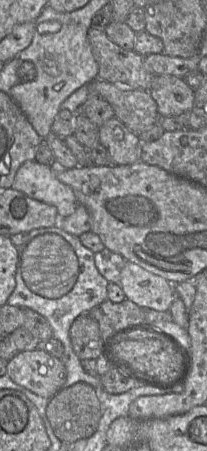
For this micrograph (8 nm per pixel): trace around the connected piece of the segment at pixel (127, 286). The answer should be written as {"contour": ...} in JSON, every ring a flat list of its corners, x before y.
{"contour":[[130,261,121,269,119,285,127,300,159,312,169,311,176,297,172,283]]}

